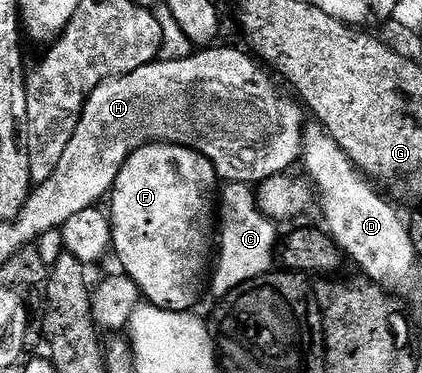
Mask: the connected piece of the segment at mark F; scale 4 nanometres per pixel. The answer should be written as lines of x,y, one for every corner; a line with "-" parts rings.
153,142
129,156
114,190
109,195
111,246
119,257
122,273
137,284
150,305
178,314
194,311
199,293
205,290
205,275
213,258
213,227
217,222
217,175
214,164
189,147

